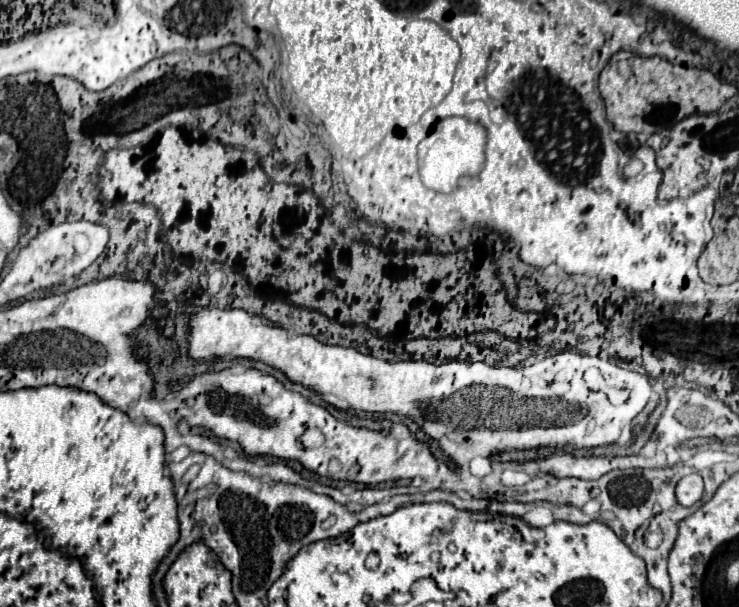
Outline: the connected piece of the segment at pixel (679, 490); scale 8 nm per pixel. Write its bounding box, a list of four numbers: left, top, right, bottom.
[676,474,704,506]

